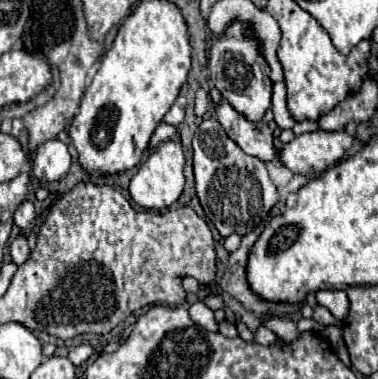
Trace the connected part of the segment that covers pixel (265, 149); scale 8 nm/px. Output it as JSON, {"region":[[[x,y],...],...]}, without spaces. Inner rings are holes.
{"region":[[[221,102],[215,108],[215,118],[227,130],[227,136],[247,154],[269,162],[277,150],[273,146],[273,130],[265,122],[249,122],[231,104]]]}

